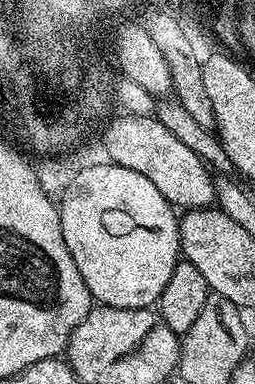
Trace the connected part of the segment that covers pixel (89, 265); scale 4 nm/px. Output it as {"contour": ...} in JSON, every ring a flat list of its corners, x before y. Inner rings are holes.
{"contour":[[105,161,99,166,86,167,76,175,61,194,57,207,64,244,68,244,68,252,72,252,72,260,76,260,80,276,84,276,84,284,91,299,112,308,144,310,153,307,162,297,164,288,168,288,168,280,172,280,172,272,180,261,180,218,175,207,164,200,164,196,160,196,160,188,156,188,148,176,132,172,132,168,115,166]]}

